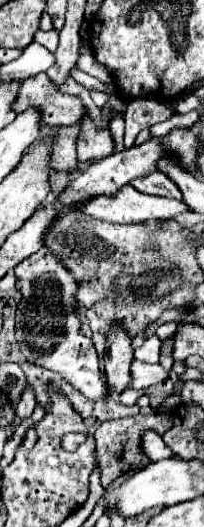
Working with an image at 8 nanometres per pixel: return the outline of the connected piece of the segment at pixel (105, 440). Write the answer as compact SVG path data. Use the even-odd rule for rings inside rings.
M153 413L153 415L133 415L133 417L125 417L125 419L117 419L117 421L105 421L97 427L95 431L95 441L97 441L97 455L99 455L99 467L101 467L101 485L107 487L115 477L133 471L137 467L145 467L149 465L149 459L145 459L141 455L139 443L141 443L141 435L147 429L153 429L157 433L165 433L171 427L171 417L167 413Z

